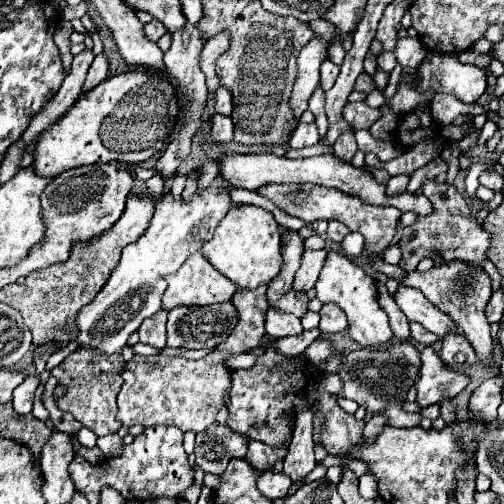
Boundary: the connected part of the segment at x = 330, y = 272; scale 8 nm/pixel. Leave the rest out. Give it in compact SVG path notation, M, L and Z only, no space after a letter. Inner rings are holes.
M329 249L321 275L315 283L317 289L317 299L323 303L335 303L339 305L347 319L349 319L349 335L355 343L363 347L381 347L389 343L393 331L389 327L385 311L377 303L377 289L373 277L369 277L359 265L355 265L343 251Z

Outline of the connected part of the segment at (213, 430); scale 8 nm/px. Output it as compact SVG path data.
M213 423L195 439L197 465L205 473L223 475L231 459L247 453L247 437L231 431L227 425Z

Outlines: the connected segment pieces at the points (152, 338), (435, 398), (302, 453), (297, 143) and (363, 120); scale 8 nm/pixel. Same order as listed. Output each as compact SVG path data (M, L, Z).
M161 309L157 311L157 315L149 317L143 327L139 329L139 337L141 337L141 343L147 343L151 347L157 347L157 349L163 349L165 347L165 323L167 323L167 315L169 311Z
M425 347L421 351L421 361L423 361L421 375L415 383L417 403L421 407L439 403L441 399L445 399L445 395L455 397L469 383L469 379L463 373L449 371L441 363L441 359L433 347Z
M301 409L295 415L295 429L293 439L289 443L287 457L283 459L283 473L291 477L293 487L289 489L289 495L293 495L299 487L299 481L307 477L307 473L315 467L313 457L313 409Z
M299 123L297 129L293 131L291 139L289 139L289 147L291 149L303 149L303 147L311 147L319 141L319 131L315 123Z
M363 101L359 103L347 103L343 111L343 119L357 131L357 129L369 129L377 119L381 117L379 109L367 107Z

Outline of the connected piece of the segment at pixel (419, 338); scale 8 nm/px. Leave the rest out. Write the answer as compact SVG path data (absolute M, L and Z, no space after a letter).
M411 323L411 337L413 337L413 341L417 341L421 345L431 345L431 343L439 341L437 335L429 335L429 331L425 331L425 327L421 327L419 323Z

